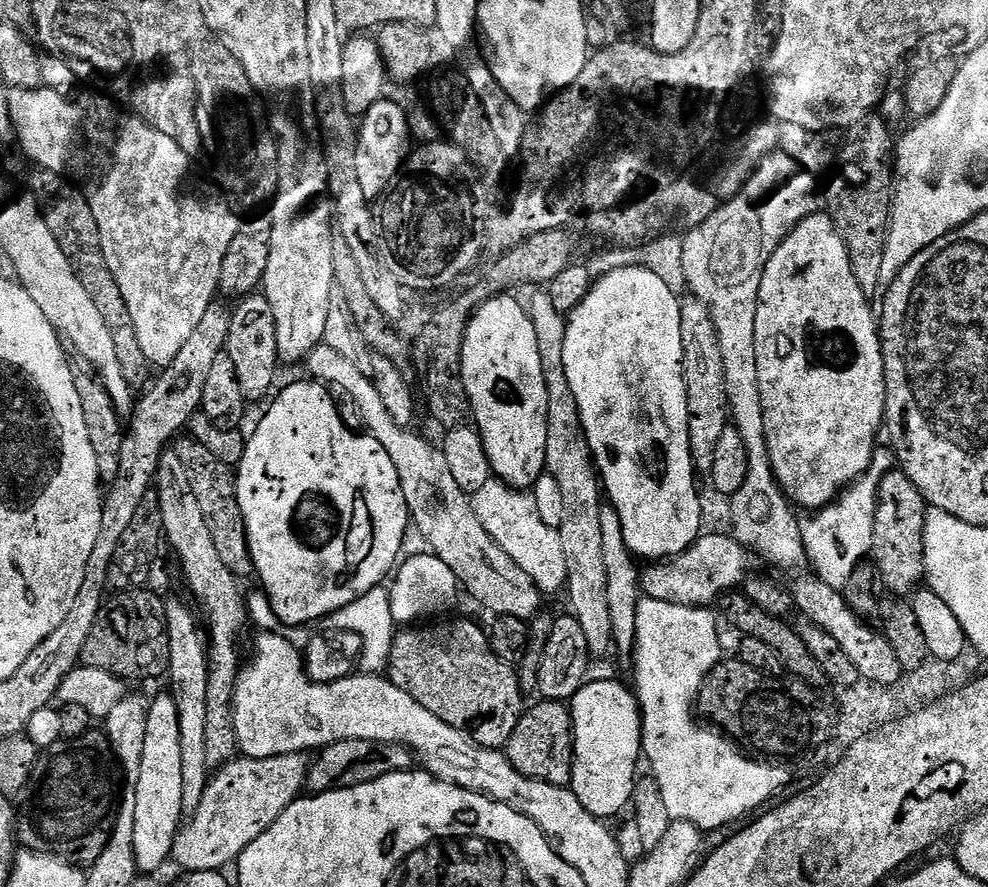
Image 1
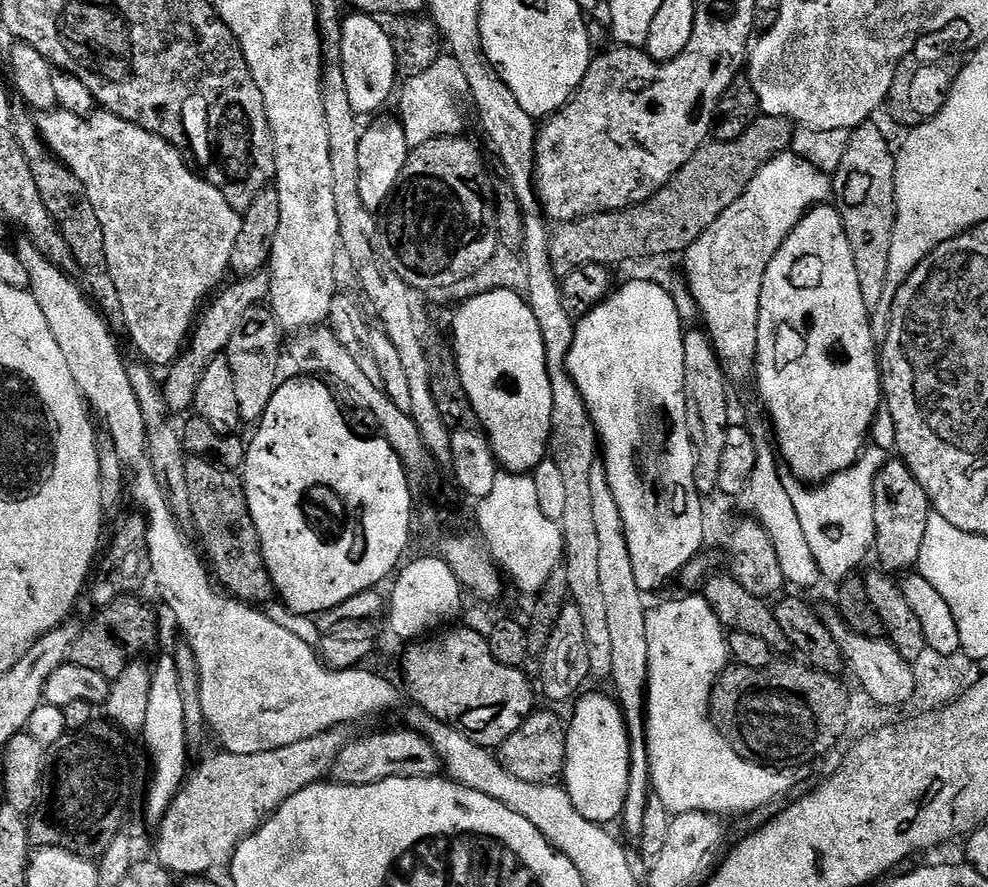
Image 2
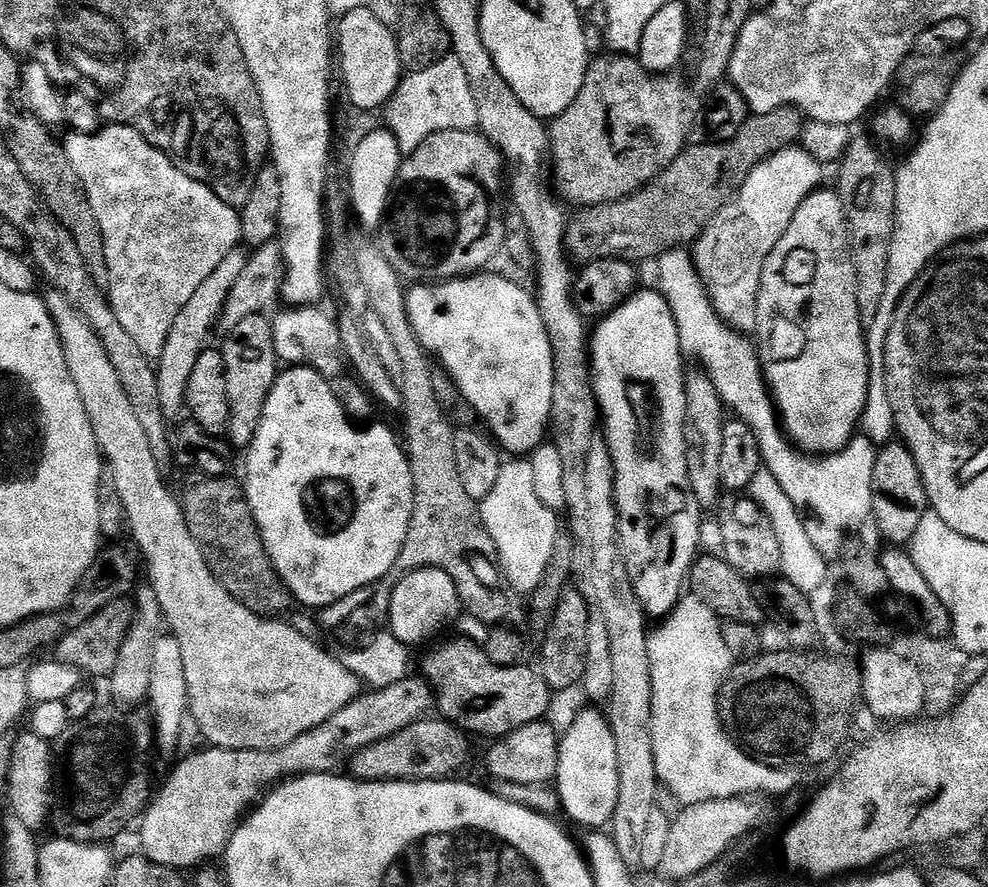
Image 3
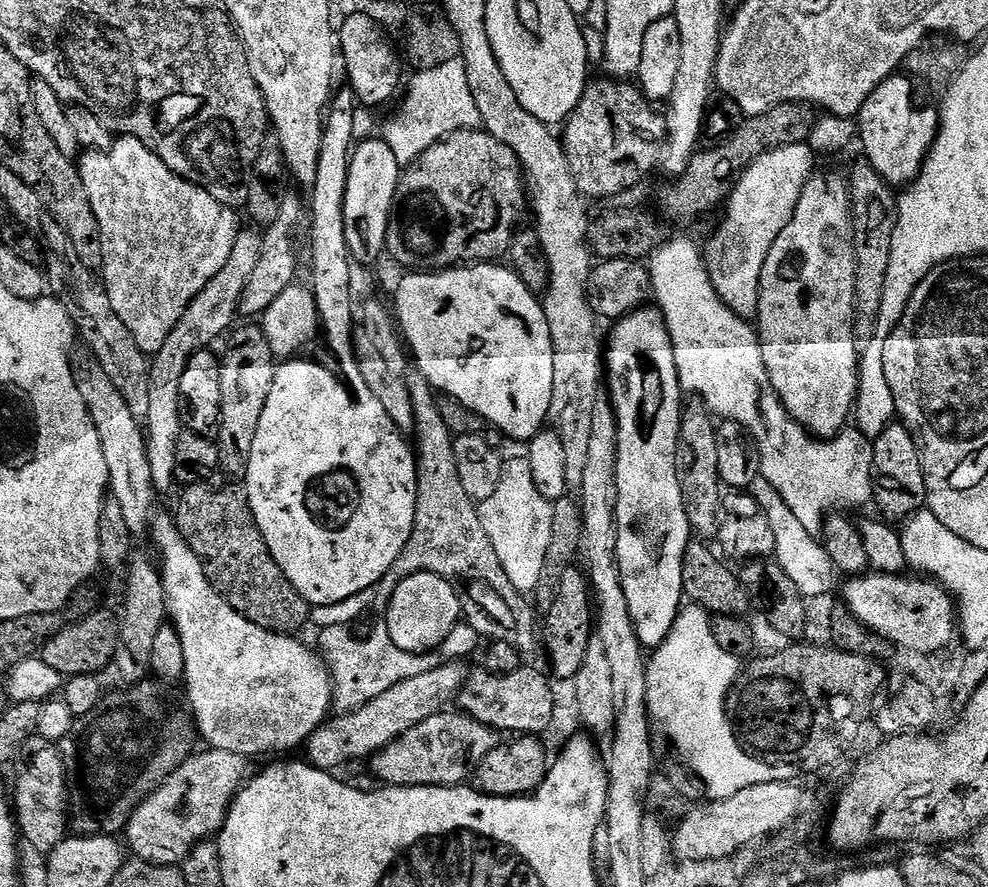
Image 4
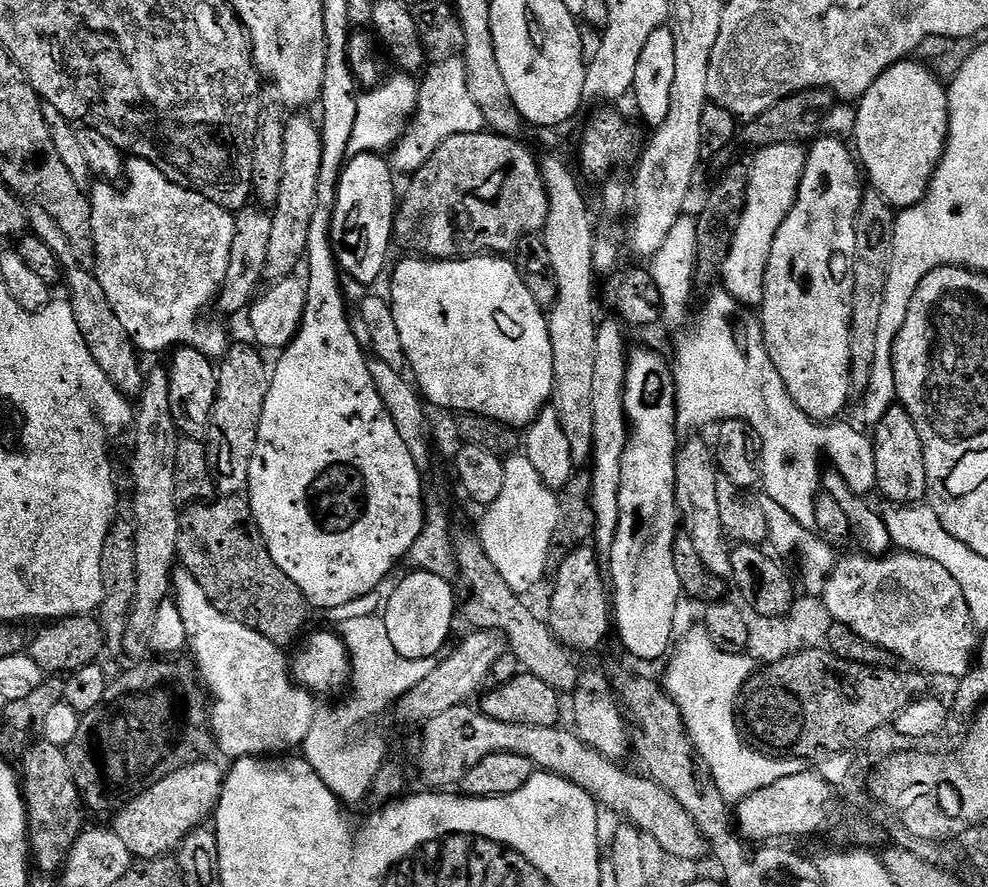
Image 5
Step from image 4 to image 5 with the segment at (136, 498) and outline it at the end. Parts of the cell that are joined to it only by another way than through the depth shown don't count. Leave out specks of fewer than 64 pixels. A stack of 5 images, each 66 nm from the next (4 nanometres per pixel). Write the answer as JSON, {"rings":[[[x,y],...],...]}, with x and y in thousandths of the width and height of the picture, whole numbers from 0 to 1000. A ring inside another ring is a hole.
{"rings":[[[175,644],[174,667],[188,706],[193,743],[213,786],[218,842],[234,855],[270,853],[303,844],[318,815],[322,790],[311,776],[301,772],[288,732],[223,691],[190,644]]]}

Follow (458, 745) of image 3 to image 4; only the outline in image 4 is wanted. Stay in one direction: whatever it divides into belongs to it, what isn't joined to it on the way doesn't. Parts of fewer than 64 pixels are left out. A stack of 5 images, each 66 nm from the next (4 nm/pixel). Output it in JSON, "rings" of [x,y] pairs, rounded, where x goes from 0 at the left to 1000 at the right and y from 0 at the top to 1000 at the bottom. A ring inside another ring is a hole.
{"rings":[[[450,800],[423,814],[419,823],[395,837],[387,847],[376,853],[377,870],[385,878],[384,883],[399,888],[460,888],[471,883],[485,866],[488,855],[496,850],[508,838],[507,826],[496,818],[484,814],[469,800]]]}

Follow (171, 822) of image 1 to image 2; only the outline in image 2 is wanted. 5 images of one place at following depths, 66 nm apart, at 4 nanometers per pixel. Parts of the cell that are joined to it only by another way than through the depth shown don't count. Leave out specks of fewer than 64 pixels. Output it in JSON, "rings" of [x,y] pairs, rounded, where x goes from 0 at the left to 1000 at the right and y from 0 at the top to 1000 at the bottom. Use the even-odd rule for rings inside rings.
{"rings":[[[170,737],[163,742],[154,753],[152,769],[152,793],[148,799],[148,814],[144,826],[146,839],[150,842],[150,857],[154,860],[154,876],[150,879],[150,903],[146,915],[154,931],[161,930],[178,899],[178,892],[186,883],[191,869],[190,847],[192,840],[188,830],[184,782],[180,773],[180,755],[177,738]]]}

